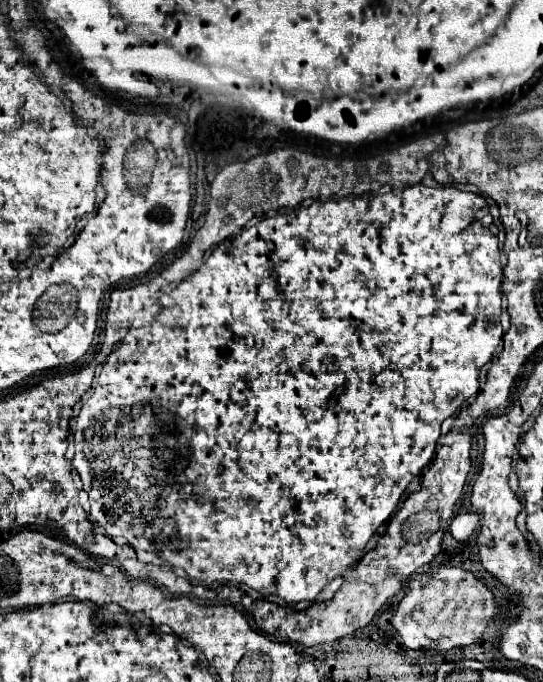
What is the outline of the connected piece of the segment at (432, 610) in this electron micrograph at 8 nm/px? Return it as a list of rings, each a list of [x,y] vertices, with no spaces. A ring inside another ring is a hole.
[[[442,567],[420,575],[410,583],[408,595],[398,603],[392,625],[410,649],[430,649],[446,653],[454,647],[468,647],[482,637],[486,625],[500,611],[494,593],[470,571]]]

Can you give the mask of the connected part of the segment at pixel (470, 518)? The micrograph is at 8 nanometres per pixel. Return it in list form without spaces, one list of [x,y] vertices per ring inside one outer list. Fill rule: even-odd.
[[[478,513],[456,515],[454,521],[452,521],[452,525],[450,525],[450,533],[452,533],[452,537],[456,541],[466,541],[474,533],[474,529],[478,527],[478,523],[480,523]]]

